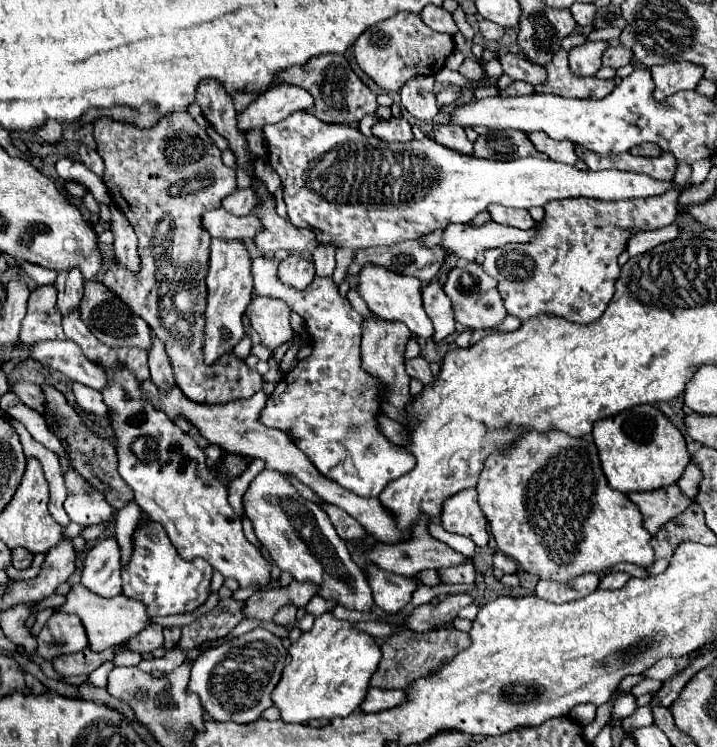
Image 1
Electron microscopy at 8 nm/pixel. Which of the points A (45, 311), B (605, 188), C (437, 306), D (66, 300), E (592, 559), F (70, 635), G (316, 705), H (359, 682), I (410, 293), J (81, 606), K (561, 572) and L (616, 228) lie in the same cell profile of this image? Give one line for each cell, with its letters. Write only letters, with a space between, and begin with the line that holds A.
A
B
C
D
E K
F
G H
I
J
L

